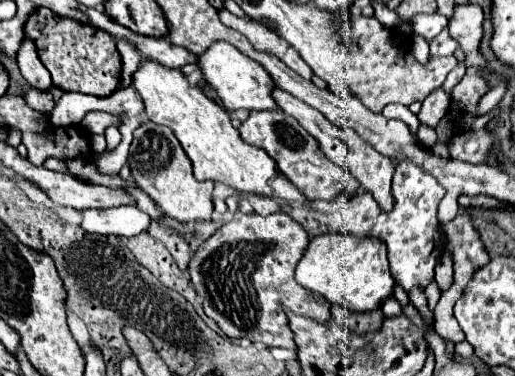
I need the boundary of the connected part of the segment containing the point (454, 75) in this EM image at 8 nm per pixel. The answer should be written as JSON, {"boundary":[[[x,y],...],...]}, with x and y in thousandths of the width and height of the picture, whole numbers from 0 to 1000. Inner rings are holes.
{"boundary":[[[891,162],[891,173],[872,194],[872,205],[864,210],[864,221],[860,221],[860,237],[868,242],[868,247],[876,247],[880,242],[880,231],[899,210],[899,199],[903,199],[903,168],[899,162]]]}

